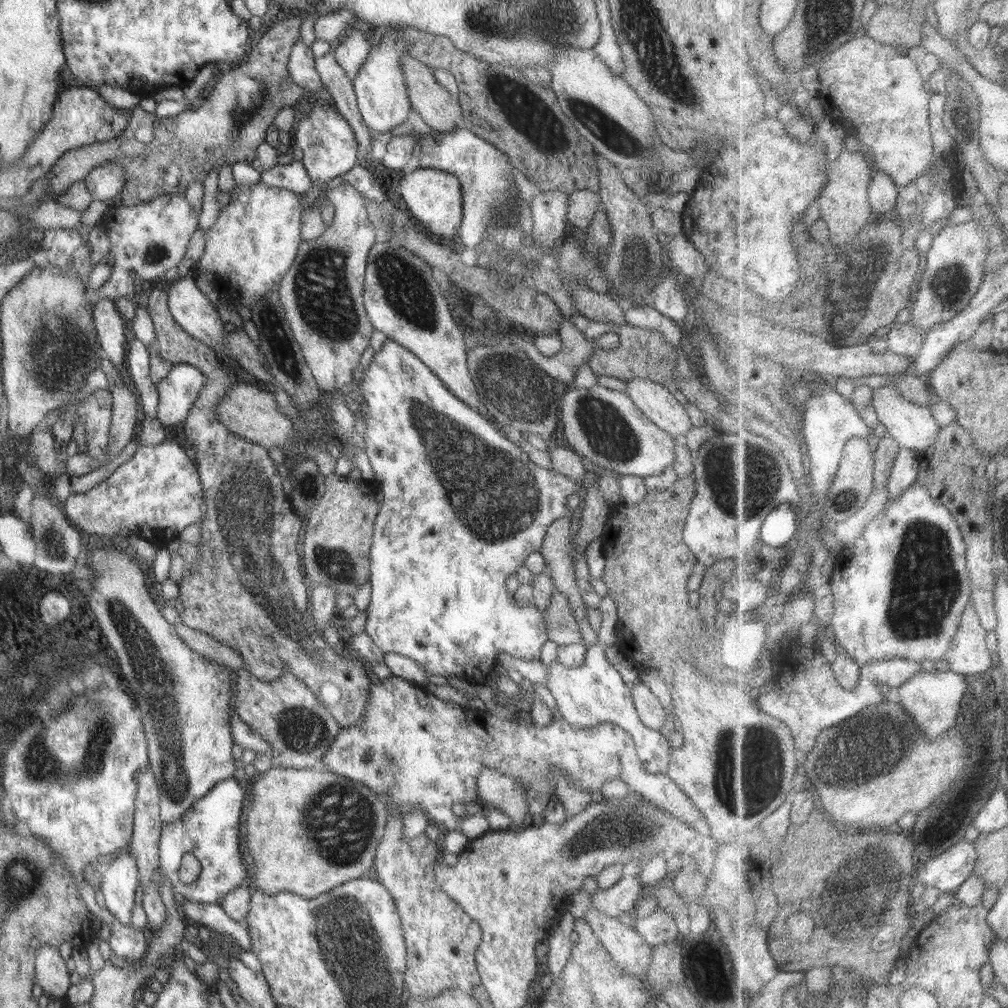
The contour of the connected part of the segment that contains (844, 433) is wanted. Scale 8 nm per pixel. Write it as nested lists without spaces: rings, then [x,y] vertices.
[[[823,380],[820,383],[807,384],[812,386],[814,394],[806,403],[806,420],[804,420],[809,458],[814,464],[814,488],[820,496],[820,502],[828,500],[828,494],[834,486],[834,480],[840,471],[847,445],[854,438],[870,439],[871,428],[864,422],[862,412],[856,408],[854,400],[842,396],[838,389],[834,390]]]

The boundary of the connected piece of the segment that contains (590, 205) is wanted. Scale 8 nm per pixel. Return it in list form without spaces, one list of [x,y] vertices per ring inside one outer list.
[[[591,190],[572,191],[568,196],[568,214],[566,220],[583,230],[592,222],[595,212],[602,208],[602,201],[597,192]]]

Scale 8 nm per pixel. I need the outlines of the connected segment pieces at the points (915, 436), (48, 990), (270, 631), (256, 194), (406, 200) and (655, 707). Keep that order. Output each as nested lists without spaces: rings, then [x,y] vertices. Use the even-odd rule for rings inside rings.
[[[886,385],[885,387],[877,388],[874,392],[873,404],[880,422],[901,443],[901,448],[928,452],[938,443],[943,427],[936,420],[936,415],[934,415],[931,406],[924,407],[924,405],[917,405],[908,400],[895,385]]]
[[[44,944],[35,951],[35,985],[42,988],[44,994],[51,996],[51,999],[64,999],[71,988],[69,971],[64,958],[59,954],[57,946],[48,946]]]
[[[160,289],[152,291],[148,298],[147,310],[154,325],[154,342],[147,345],[152,382],[158,384],[162,378],[168,376],[172,366],[180,363],[198,367],[206,375],[206,386],[200,391],[184,420],[184,435],[196,451],[196,467],[202,485],[205,513],[201,519],[202,535],[198,542],[181,542],[178,549],[186,566],[198,565],[196,572],[188,573],[185,568],[185,576],[180,580],[177,598],[184,605],[184,611],[180,614],[179,621],[236,650],[244,660],[244,669],[260,681],[270,682],[280,677],[286,669],[290,669],[316,694],[341,729],[360,723],[365,716],[364,710],[368,704],[372,680],[368,677],[365,661],[348,652],[344,646],[330,646],[324,641],[322,632],[314,628],[308,608],[308,590],[304,583],[308,579],[299,549],[305,519],[294,512],[289,496],[283,490],[283,478],[276,468],[276,463],[268,455],[268,449],[233,434],[214,414],[214,407],[232,387],[221,356],[214,349],[192,338],[178,325],[168,308],[167,292]],[[200,546],[206,546],[212,552],[213,566],[209,566],[202,559]]]
[[[262,181],[254,185],[235,185],[228,192],[228,205],[220,209],[220,214],[212,227],[204,231],[204,251],[197,261],[196,270],[204,272],[204,280],[212,284],[224,304],[232,309],[244,306],[250,309],[252,304],[264,298],[266,292],[277,291],[281,278],[289,271],[296,260],[301,240],[300,198],[295,192],[283,188],[271,187]]]
[[[418,167],[408,176],[400,177],[398,186],[400,200],[410,210],[410,214],[421,222],[422,228],[428,228],[430,236],[452,238],[459,232],[462,220],[461,182],[453,174],[442,170]]]
[[[637,681],[631,688],[632,700],[640,720],[654,731],[661,731],[667,712],[648,685]]]

